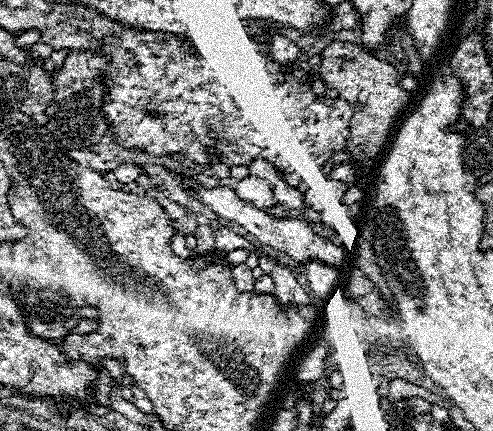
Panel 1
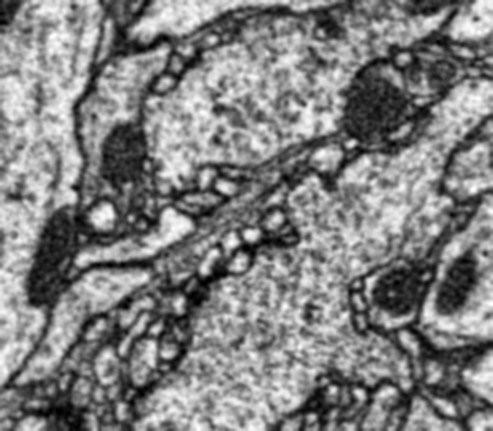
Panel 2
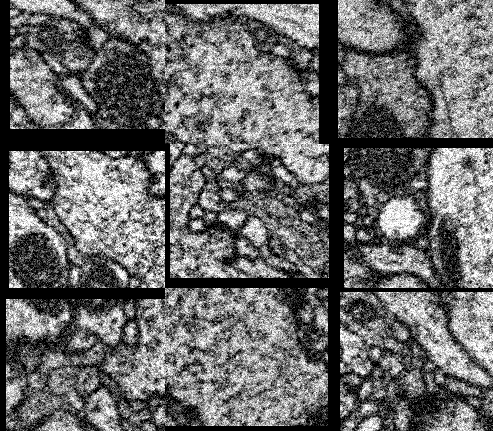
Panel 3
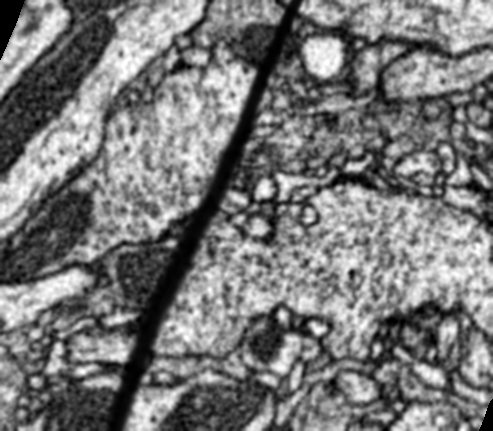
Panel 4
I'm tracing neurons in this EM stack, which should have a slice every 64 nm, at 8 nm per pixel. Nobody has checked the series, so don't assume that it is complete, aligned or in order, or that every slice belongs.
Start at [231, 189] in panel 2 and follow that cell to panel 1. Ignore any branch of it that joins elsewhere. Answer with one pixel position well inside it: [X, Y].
[255, 191]

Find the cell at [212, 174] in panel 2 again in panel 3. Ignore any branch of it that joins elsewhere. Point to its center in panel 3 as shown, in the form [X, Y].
[280, 173]

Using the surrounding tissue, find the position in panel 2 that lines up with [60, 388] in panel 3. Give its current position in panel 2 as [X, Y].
[428, 376]

